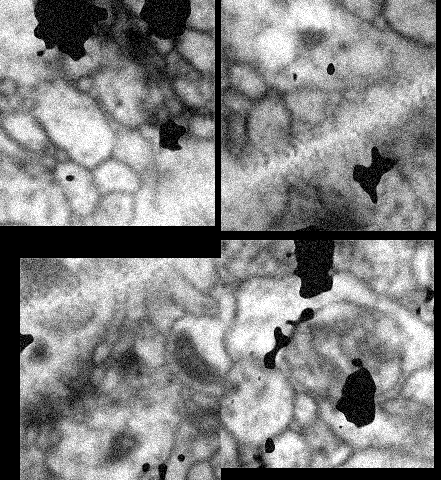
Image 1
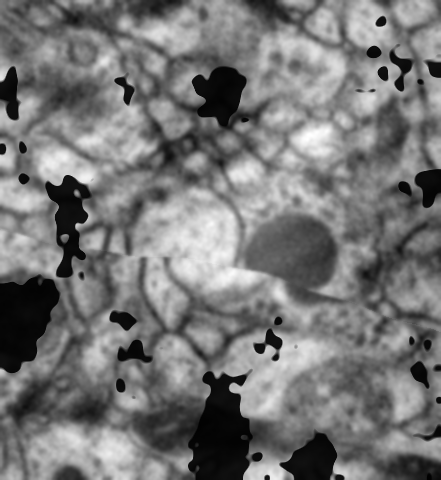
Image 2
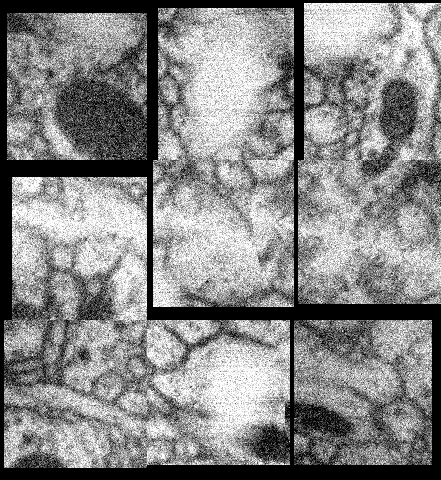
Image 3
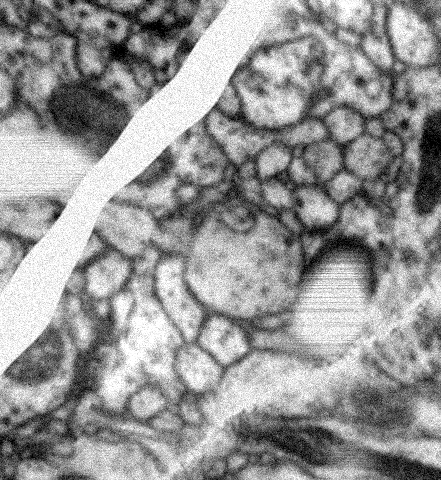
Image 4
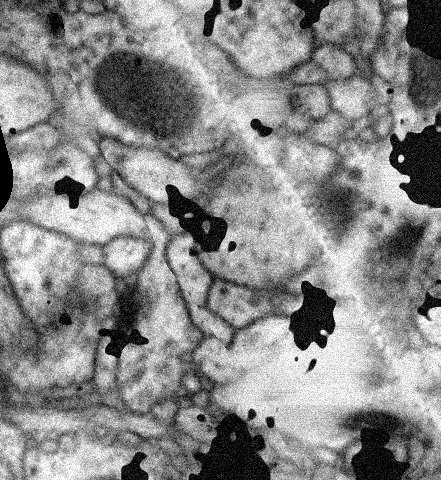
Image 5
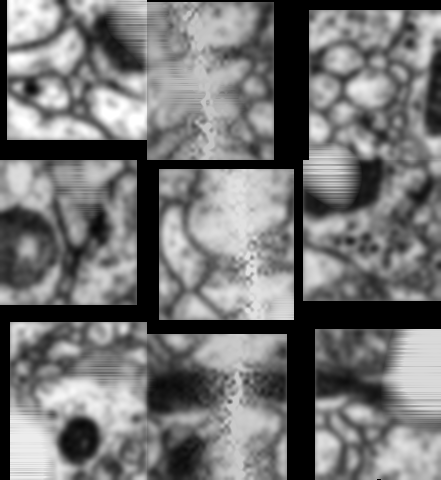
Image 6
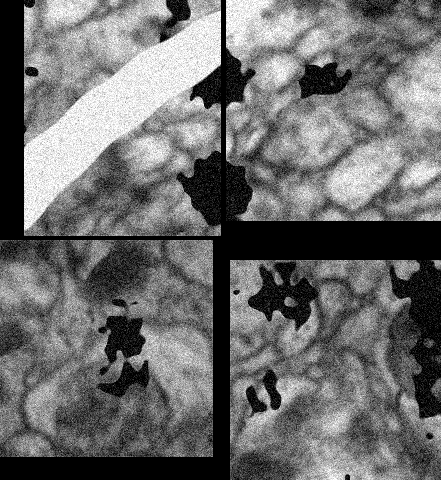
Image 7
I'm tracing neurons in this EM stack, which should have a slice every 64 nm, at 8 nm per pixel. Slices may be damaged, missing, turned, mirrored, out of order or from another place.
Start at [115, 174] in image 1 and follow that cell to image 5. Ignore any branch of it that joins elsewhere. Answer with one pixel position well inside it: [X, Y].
[122, 257]

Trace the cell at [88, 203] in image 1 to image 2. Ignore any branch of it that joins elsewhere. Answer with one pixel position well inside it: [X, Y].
[38, 228]

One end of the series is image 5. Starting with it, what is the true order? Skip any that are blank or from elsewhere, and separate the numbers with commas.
5, 3, 4, 6, 2, 7, 1

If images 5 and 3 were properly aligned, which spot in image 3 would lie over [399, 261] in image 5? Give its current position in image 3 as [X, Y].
[373, 272]

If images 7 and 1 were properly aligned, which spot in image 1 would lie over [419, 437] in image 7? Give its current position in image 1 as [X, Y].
[75, 366]

